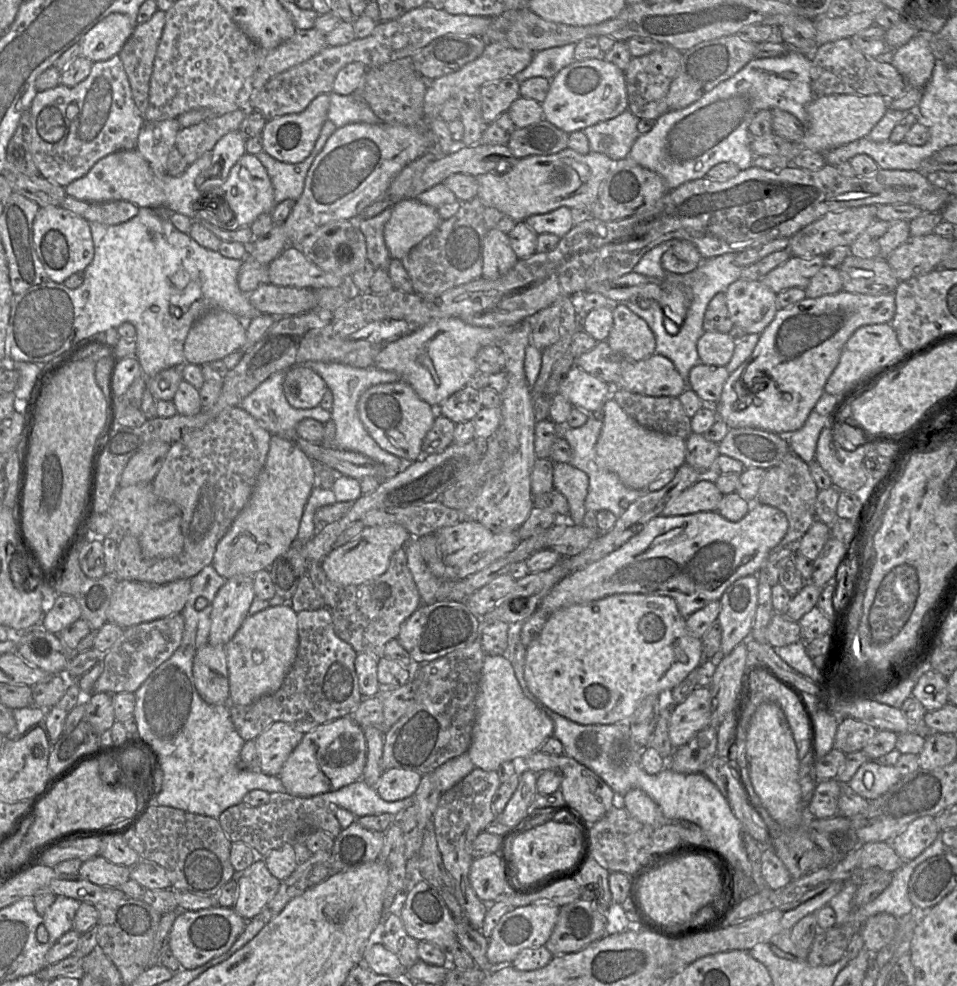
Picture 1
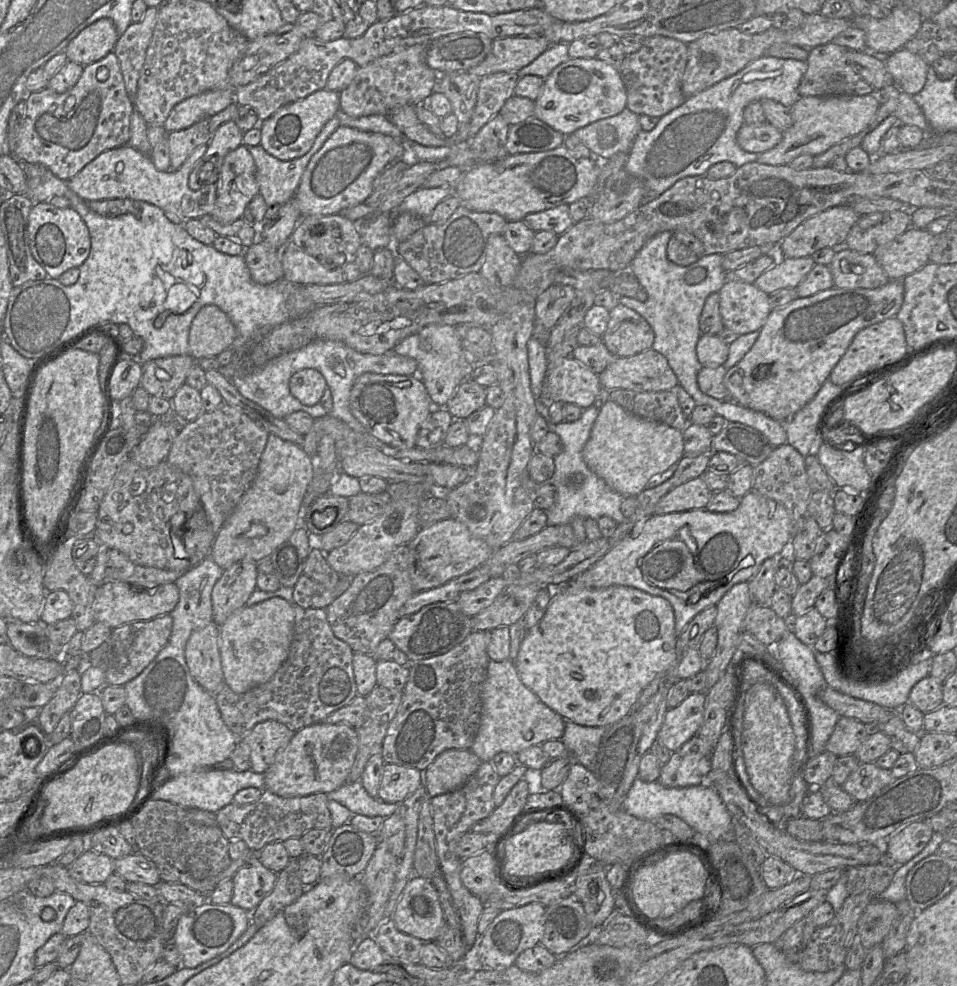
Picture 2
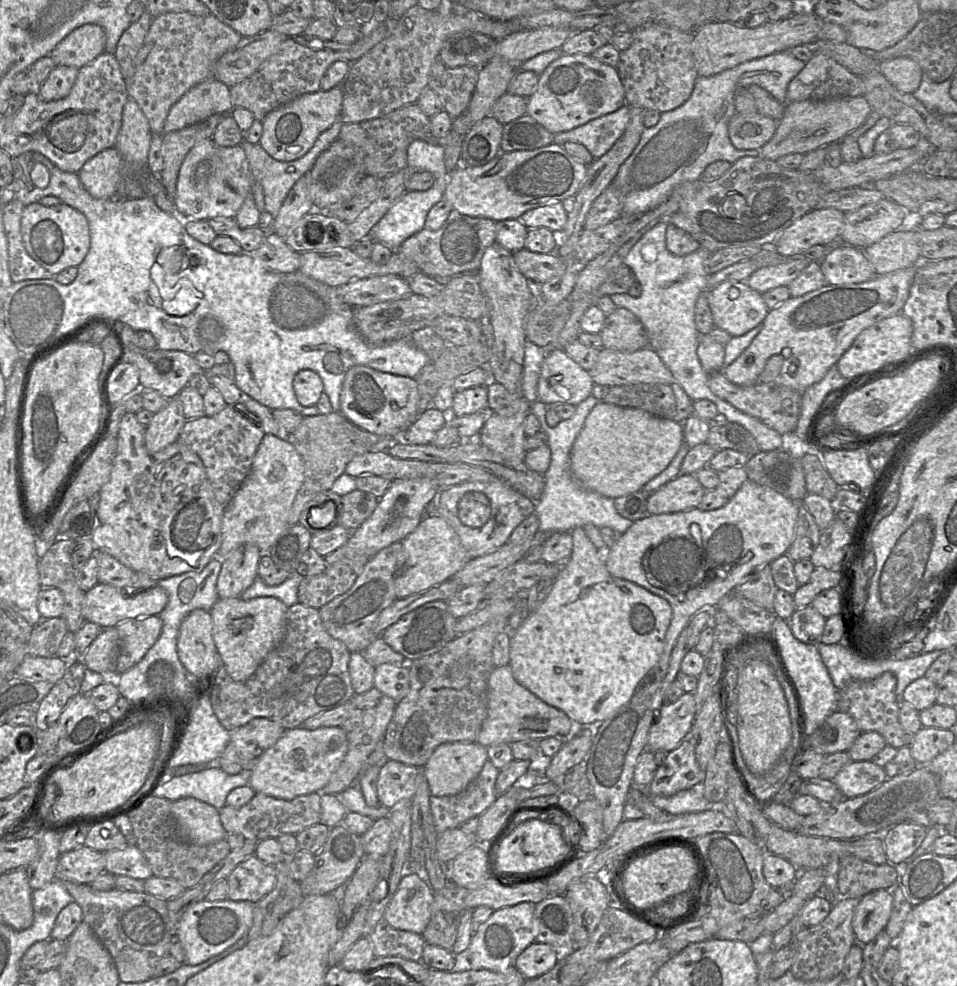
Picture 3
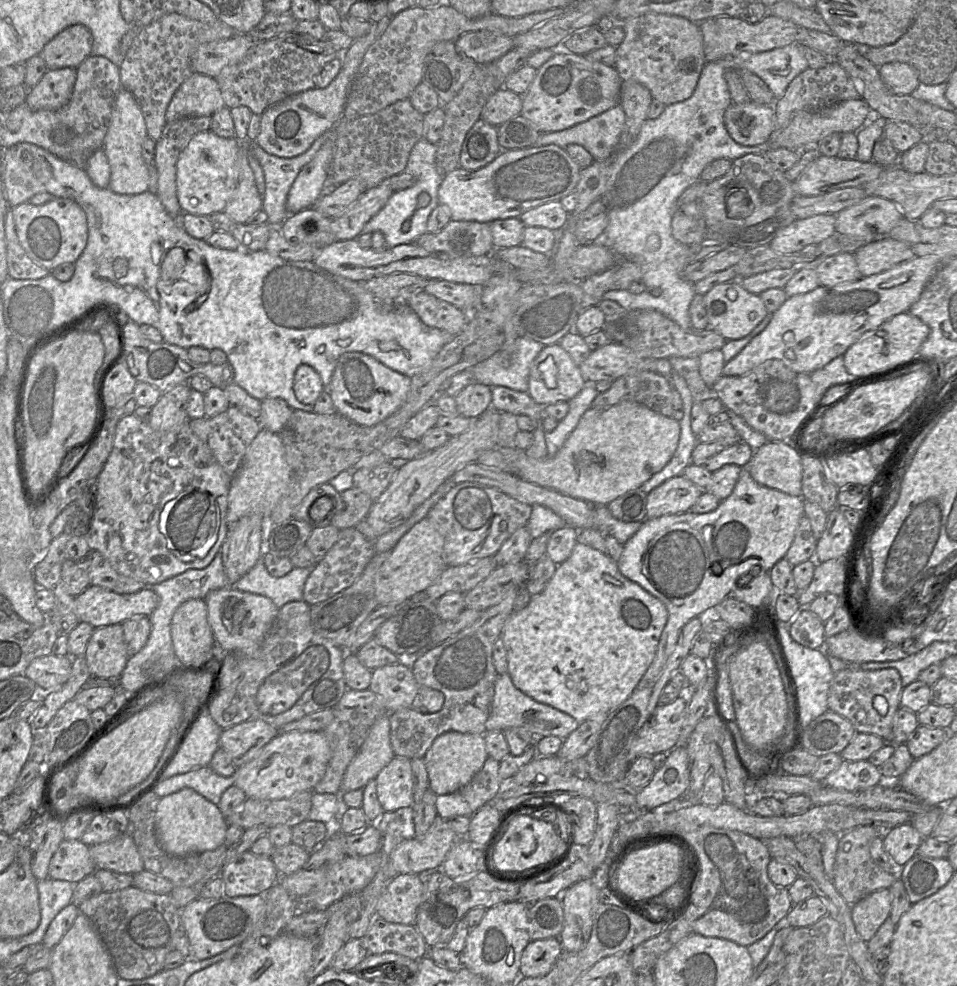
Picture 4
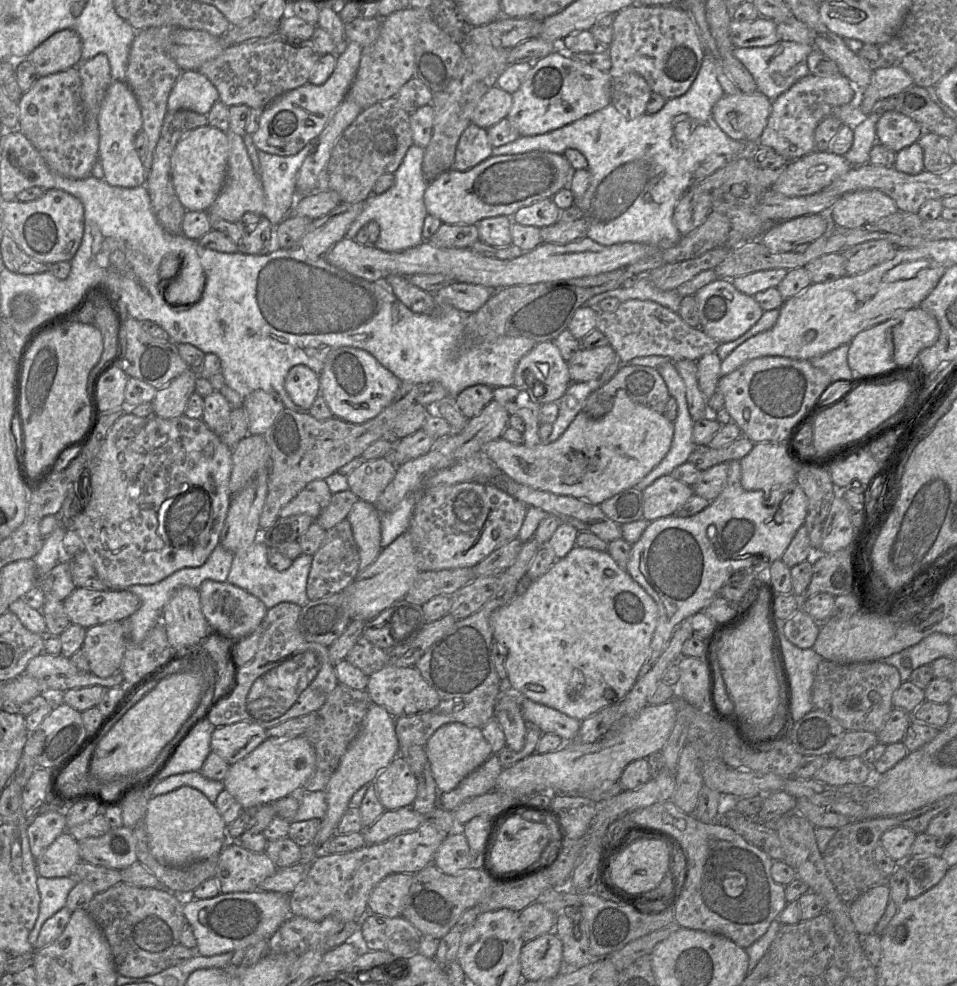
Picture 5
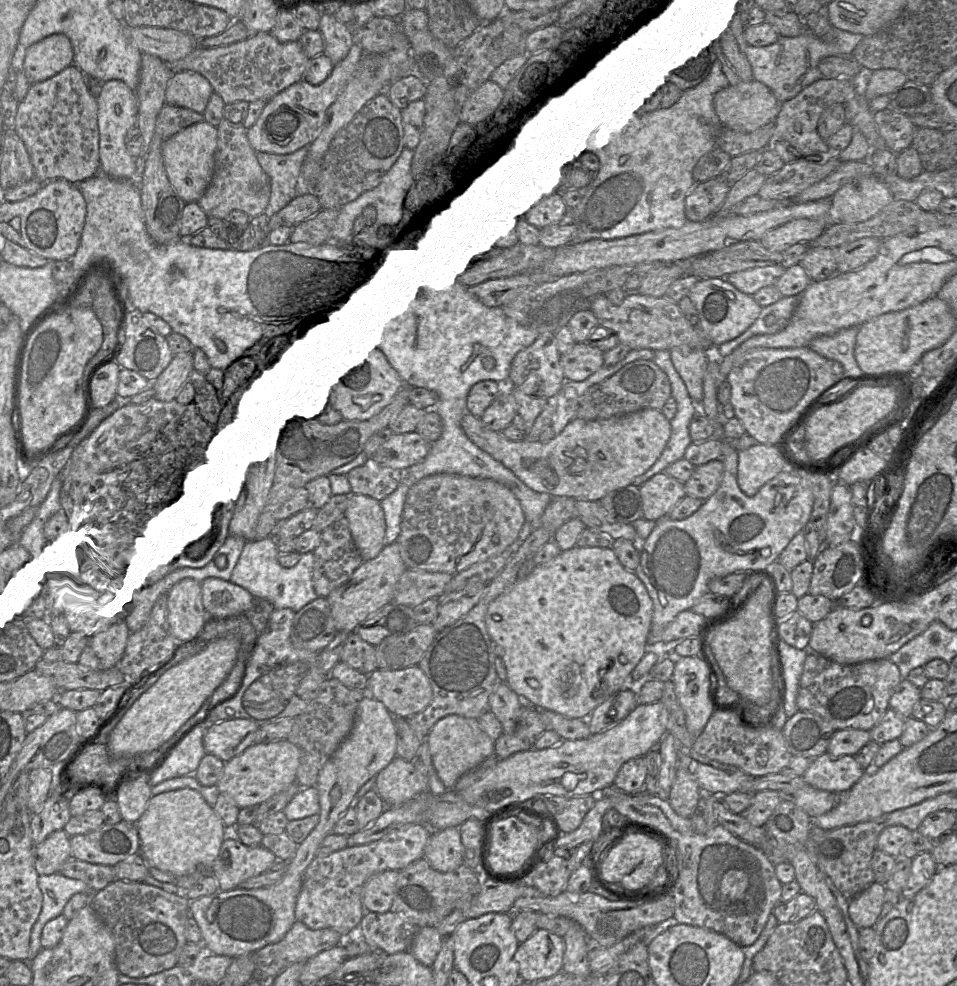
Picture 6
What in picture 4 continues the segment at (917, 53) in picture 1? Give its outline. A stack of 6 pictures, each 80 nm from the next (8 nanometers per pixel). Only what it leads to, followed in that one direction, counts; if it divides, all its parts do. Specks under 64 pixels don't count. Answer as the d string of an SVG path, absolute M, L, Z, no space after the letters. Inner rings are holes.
M903 62L886 63L879 67L879 73L894 94L911 94L920 83L917 70Z

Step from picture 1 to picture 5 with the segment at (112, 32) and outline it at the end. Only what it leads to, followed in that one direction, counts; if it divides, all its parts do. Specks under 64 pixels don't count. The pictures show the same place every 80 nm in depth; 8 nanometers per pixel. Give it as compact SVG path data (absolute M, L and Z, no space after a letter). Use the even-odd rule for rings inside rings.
M65 29L50 36L25 59L33 64L41 78L78 66L81 53L79 35L73 30Z

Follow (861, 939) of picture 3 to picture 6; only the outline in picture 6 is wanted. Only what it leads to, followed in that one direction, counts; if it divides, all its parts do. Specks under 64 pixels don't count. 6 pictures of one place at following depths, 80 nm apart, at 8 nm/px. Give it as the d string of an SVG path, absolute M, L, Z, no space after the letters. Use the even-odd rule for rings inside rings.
M874 882L849 900L848 913L858 929L874 928L878 922L886 887L886 885Z

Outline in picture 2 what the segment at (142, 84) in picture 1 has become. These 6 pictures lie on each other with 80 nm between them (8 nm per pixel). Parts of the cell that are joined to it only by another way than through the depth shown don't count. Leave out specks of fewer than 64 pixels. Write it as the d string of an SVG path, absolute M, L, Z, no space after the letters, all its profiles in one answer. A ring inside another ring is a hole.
M147 7L142 20L130 24L123 35L119 37L114 50L111 52L119 60L126 91L133 104L158 12L158 8Z

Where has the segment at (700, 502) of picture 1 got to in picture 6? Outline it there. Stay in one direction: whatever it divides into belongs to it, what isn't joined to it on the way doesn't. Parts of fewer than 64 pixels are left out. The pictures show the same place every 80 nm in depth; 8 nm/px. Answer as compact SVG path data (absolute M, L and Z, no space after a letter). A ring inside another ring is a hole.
M658 473L639 487L642 518L656 522L685 497L684 485L664 473Z

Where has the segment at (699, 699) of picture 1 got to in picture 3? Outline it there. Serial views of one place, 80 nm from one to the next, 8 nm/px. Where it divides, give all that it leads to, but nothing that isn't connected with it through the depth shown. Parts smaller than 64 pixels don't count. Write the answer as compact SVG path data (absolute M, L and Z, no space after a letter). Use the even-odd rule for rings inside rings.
M693 693L683 695L672 704L663 704L659 717L648 733L647 750L670 752L687 737L696 716L696 703Z

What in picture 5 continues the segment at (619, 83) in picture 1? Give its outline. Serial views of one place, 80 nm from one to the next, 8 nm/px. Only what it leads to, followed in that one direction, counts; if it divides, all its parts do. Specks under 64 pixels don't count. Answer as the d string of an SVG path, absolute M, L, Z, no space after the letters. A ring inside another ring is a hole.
M552 52L540 59L526 75L520 88L512 95L513 102L507 116L509 122L517 129L521 137L542 135L564 127L611 104L612 76L609 72L596 69L570 55Z

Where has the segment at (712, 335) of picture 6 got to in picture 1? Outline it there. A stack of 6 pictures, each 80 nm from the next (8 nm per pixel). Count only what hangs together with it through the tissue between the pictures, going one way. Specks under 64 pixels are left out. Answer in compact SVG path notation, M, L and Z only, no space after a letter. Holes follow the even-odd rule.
M738 279L724 292L730 319L747 334L760 335L774 319L777 294L761 281Z

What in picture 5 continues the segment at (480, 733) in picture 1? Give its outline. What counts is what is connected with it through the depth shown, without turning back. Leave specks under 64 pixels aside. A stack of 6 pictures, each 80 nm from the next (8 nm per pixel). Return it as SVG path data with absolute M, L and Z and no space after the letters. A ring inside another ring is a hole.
M508 677L501 681L502 695L515 696L525 722L535 724L542 733L560 736L563 742L571 742L576 737L581 721L556 709L531 701L508 685Z

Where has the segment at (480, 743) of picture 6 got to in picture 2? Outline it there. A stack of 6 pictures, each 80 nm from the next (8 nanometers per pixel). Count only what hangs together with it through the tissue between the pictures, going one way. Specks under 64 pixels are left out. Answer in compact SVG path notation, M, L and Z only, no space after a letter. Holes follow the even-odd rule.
M449 749L440 753L423 771L423 784L429 798L460 788L481 763L470 749Z

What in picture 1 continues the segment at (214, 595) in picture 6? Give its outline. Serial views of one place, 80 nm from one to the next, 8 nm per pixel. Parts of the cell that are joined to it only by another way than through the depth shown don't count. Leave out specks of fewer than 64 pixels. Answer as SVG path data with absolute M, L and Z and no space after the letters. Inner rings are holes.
M291 605L273 606L248 615L225 645L230 700L237 705L249 705L278 691L296 660L298 646L297 613Z

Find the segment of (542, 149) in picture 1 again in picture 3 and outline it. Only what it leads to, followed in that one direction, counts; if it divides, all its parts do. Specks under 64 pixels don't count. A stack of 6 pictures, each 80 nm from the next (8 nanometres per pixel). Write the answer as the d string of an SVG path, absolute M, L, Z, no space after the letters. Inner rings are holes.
M529 115L503 125L500 152L534 150L554 142L554 134Z

